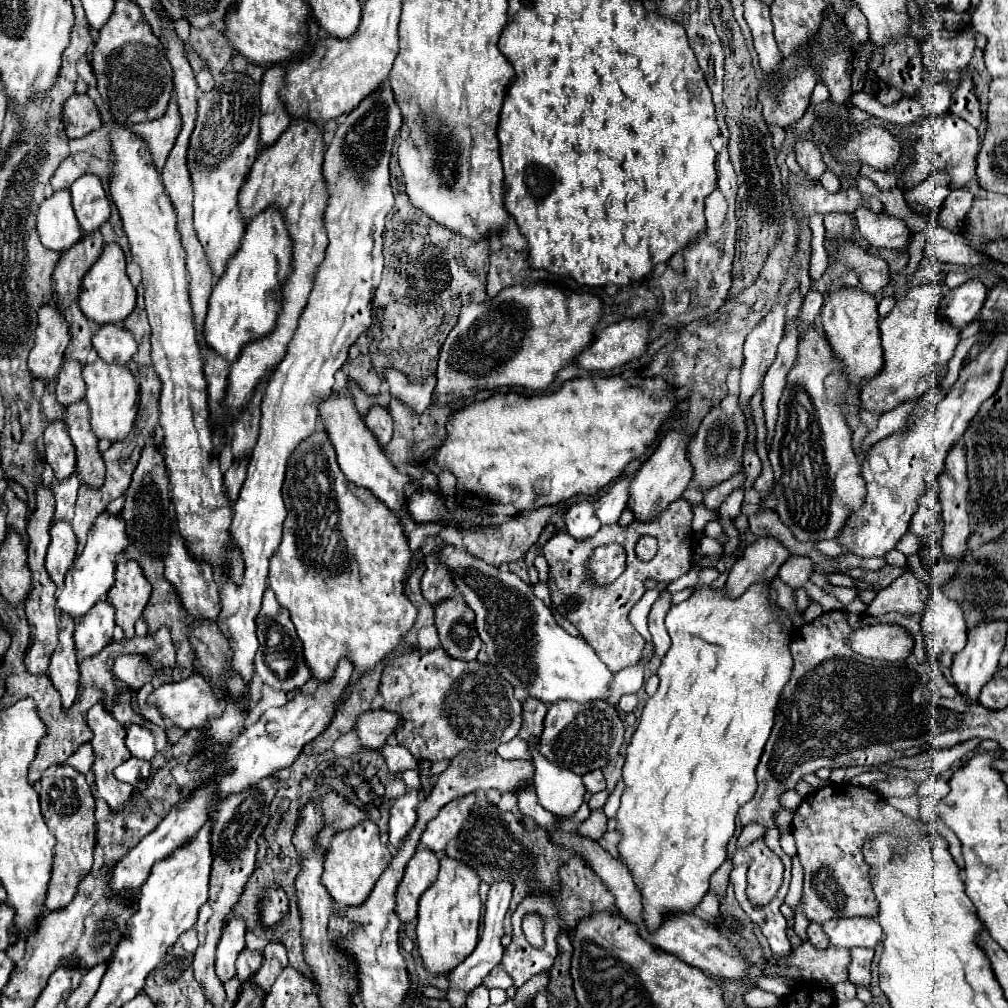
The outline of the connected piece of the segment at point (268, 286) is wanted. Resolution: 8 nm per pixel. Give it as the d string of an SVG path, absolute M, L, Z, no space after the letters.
M266 207L262 215L256 215L248 225L240 241L238 251L228 259L224 275L218 279L210 307L206 315L206 343L226 357L230 363L238 361L238 355L246 343L266 337L274 331L278 311L282 311L282 283L290 277L290 235L282 215L274 207Z

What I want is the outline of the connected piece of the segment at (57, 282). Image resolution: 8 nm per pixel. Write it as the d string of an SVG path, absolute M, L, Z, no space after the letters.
M96 231L92 235L86 235L82 241L78 241L74 247L70 247L66 253L60 255L60 261L54 269L52 281L56 291L56 309L66 317L70 301L76 301L80 295L82 279L86 271L96 263L96 259L102 253L102 235Z

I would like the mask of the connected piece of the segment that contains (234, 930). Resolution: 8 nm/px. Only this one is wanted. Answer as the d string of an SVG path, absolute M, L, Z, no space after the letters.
M232 917L228 925L222 931L218 949L216 949L216 975L220 981L228 981L230 977L236 975L236 957L244 949L244 933L246 925L242 917Z

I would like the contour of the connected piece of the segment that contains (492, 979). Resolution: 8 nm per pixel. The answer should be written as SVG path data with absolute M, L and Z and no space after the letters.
M496 967L494 971L490 971L490 975L486 975L486 979L482 981L484 987L492 989L492 987L500 987L500 989L508 989L512 985L512 979L508 977L508 973L500 967Z

